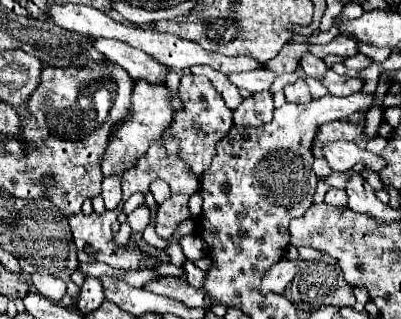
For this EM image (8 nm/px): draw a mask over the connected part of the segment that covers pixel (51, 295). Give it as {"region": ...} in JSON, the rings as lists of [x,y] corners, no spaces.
{"region":[[[34,273],[30,277],[34,289],[46,297],[46,299],[52,299],[52,301],[60,301],[64,295],[66,295],[66,283],[54,275],[40,275],[40,273]]]}

